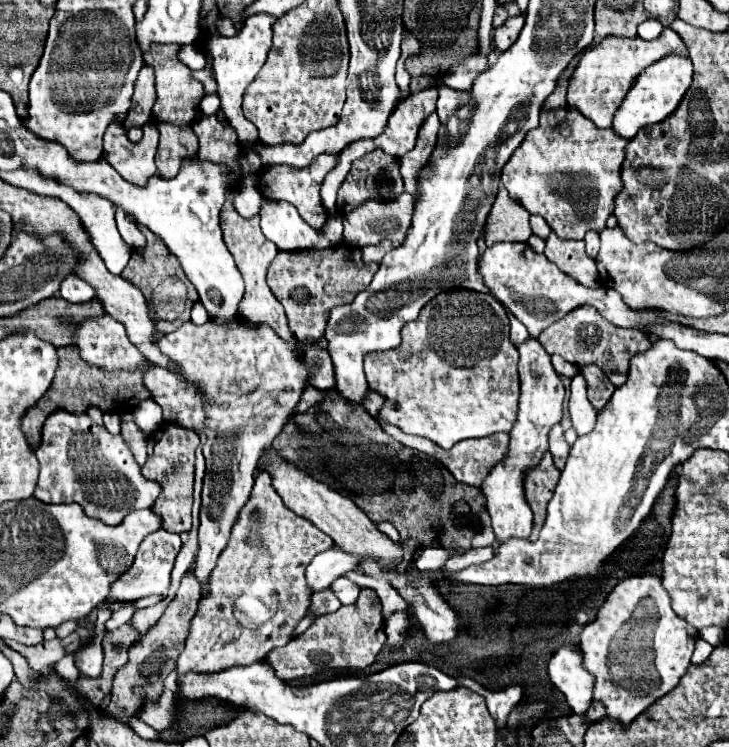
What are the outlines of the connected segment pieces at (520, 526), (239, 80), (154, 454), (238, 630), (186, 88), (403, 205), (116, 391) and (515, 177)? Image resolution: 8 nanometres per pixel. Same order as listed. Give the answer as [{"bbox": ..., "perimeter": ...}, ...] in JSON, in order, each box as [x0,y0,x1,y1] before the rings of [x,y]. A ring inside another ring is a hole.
[{"bbox":[481,336,565,542],"perimeter":[[[529,336],[523,344],[517,346],[521,358],[519,358],[519,376],[521,376],[521,398],[519,398],[519,414],[517,424],[511,430],[511,444],[507,458],[493,468],[493,472],[485,478],[481,484],[481,490],[487,496],[487,512],[493,520],[493,530],[497,540],[505,542],[513,536],[527,538],[531,534],[531,522],[533,514],[529,510],[529,504],[525,502],[523,494],[523,472],[529,466],[535,466],[539,458],[547,452],[547,432],[553,424],[557,424],[563,418],[563,398],[565,388],[559,380],[557,372],[553,370],[551,356],[545,352],[541,342],[533,336]]]},{"bbox":[209,14,277,146],"perimeter":[[[253,14],[247,18],[243,30],[237,36],[231,38],[213,38],[209,42],[209,54],[213,56],[213,70],[215,70],[215,78],[219,84],[219,98],[221,98],[221,110],[227,116],[229,124],[233,124],[233,128],[237,130],[237,136],[241,138],[241,144],[249,146],[253,142],[259,140],[257,136],[257,128],[243,116],[241,112],[241,100],[243,100],[243,92],[245,88],[255,80],[257,72],[261,70],[265,56],[271,48],[271,26],[277,18],[269,16],[269,14]]]},{"bbox":[143,424,199,532],"perimeter":[[[163,424],[147,438],[149,458],[143,466],[143,474],[161,482],[163,492],[153,504],[155,512],[161,512],[165,520],[163,528],[169,532],[189,532],[191,528],[191,506],[193,506],[193,466],[195,466],[195,448],[199,446],[199,436],[193,430],[183,430],[175,424]]]},{"bbox":[177,468,333,682],"perimeter":[[[259,468],[255,474],[255,486],[249,502],[241,508],[241,514],[231,530],[231,538],[223,548],[217,566],[213,568],[207,586],[209,592],[199,600],[199,610],[191,620],[191,632],[185,642],[185,650],[177,660],[177,682],[183,680],[185,672],[201,672],[215,674],[227,670],[231,666],[247,666],[265,658],[265,654],[277,646],[285,646],[289,638],[293,638],[293,630],[297,622],[305,616],[311,596],[309,588],[305,588],[305,568],[313,560],[315,554],[333,546],[333,540],[323,534],[315,524],[287,510],[273,488],[273,478],[267,470]],[[257,532],[259,544],[249,540],[249,534]],[[257,548],[269,548],[269,556],[257,556]]]},{"bbox":[145,44,203,128],"perimeter":[[[153,44],[153,48],[145,54],[145,64],[155,70],[155,86],[157,86],[157,102],[153,106],[153,116],[161,124],[173,124],[179,128],[185,128],[193,120],[193,108],[197,106],[199,98],[203,96],[201,92],[201,82],[191,78],[191,70],[177,60],[177,50],[179,46],[163,46],[163,44]]]},{"bbox":[343,192,415,248],"perimeter":[[[403,192],[401,196],[397,196],[395,200],[389,200],[389,202],[367,200],[365,204],[357,206],[343,218],[343,226],[345,226],[343,238],[349,246],[357,246],[357,248],[363,248],[369,244],[379,244],[381,240],[391,240],[393,246],[399,246],[409,232],[411,218],[413,218],[413,206],[415,206],[415,200],[407,192]]]},{"bbox":[21,348,149,450],"perimeter":[[[59,348],[59,368],[55,374],[55,380],[51,388],[45,392],[45,396],[31,406],[21,422],[21,430],[25,434],[25,440],[31,450],[35,450],[41,444],[41,428],[49,414],[55,410],[67,410],[75,414],[85,414],[91,406],[101,408],[101,412],[129,412],[137,408],[143,400],[149,398],[149,392],[145,392],[145,386],[141,384],[141,376],[105,376],[105,372],[97,372],[97,368],[89,368],[77,354],[75,348]]]},{"bbox":[501,108,627,240],"perimeter":[[[561,108],[561,110],[551,110],[541,114],[561,114],[559,118],[541,124],[525,136],[521,142],[521,148],[513,152],[513,160],[505,164],[501,172],[501,184],[513,194],[515,200],[521,200],[521,204],[531,212],[539,214],[547,220],[551,230],[563,238],[563,240],[583,240],[583,236],[589,230],[601,232],[605,228],[605,220],[613,212],[613,200],[621,192],[621,160],[623,160],[623,148],[627,144],[625,138],[617,136],[611,128],[595,128],[591,120],[585,120],[577,110],[573,108]]]}]

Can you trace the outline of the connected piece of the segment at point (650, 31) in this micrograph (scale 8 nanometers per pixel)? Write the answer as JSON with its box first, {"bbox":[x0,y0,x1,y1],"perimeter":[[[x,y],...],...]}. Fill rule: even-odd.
{"bbox":[639,18,663,40],"perimeter":[[[649,18],[649,20],[645,20],[645,22],[639,26],[639,36],[641,36],[641,38],[647,38],[647,40],[653,40],[661,30],[663,30],[663,26],[661,26],[657,20]]]}

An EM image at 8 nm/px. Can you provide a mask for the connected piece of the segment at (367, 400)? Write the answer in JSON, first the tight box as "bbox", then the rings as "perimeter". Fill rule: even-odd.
{"bbox":[361,388,385,418],"perimeter":[[[371,388],[365,392],[365,398],[363,398],[363,402],[361,402],[361,406],[363,406],[373,418],[377,418],[379,410],[383,408],[383,404],[385,404],[385,396],[379,394],[379,392],[375,392],[375,390],[371,390]]]}

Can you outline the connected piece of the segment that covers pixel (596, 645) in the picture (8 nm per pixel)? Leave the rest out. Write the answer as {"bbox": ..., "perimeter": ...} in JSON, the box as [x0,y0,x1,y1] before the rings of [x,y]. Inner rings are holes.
{"bbox":[581,574,699,726],"perimeter":[[[645,574],[621,580],[597,610],[597,618],[581,632],[583,666],[595,676],[593,702],[601,702],[609,718],[629,726],[641,712],[677,686],[691,666],[697,638],[699,632],[673,612],[669,594],[659,578]],[[611,662],[623,662],[623,678],[613,678]]]}

